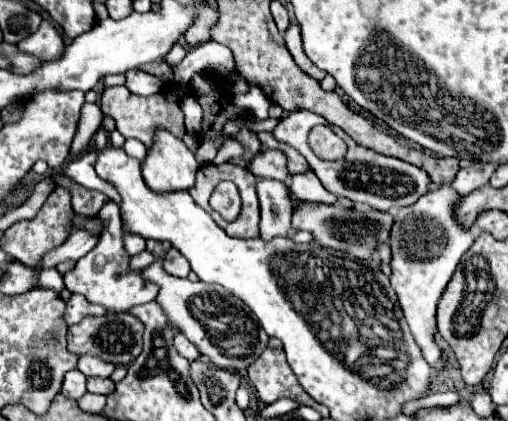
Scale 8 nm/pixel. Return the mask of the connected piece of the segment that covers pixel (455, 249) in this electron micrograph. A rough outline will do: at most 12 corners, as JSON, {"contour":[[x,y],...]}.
{"contour":[[450,185],[400,207],[390,283],[434,375],[436,305],[476,239]]}

